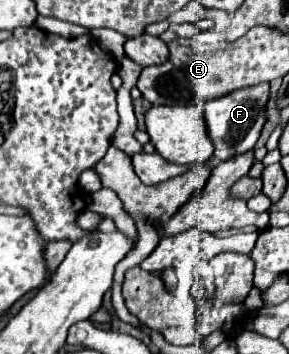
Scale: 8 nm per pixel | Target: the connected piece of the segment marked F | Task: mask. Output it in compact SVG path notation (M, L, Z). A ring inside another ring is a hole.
M268 84L240 88L232 94L226 94L224 98L216 98L212 102L206 102L206 116L204 118L206 118L206 128L210 130L210 138L214 142L214 158L228 160L228 158L234 158L234 156L240 156L244 152L254 150L254 144L256 144L260 130L264 126L264 106L268 100L268 88L270 88ZM214 130L216 130L216 134L222 134L224 138L228 138L228 142L230 142L228 156L224 154L222 144L218 142L218 136L214 136Z

